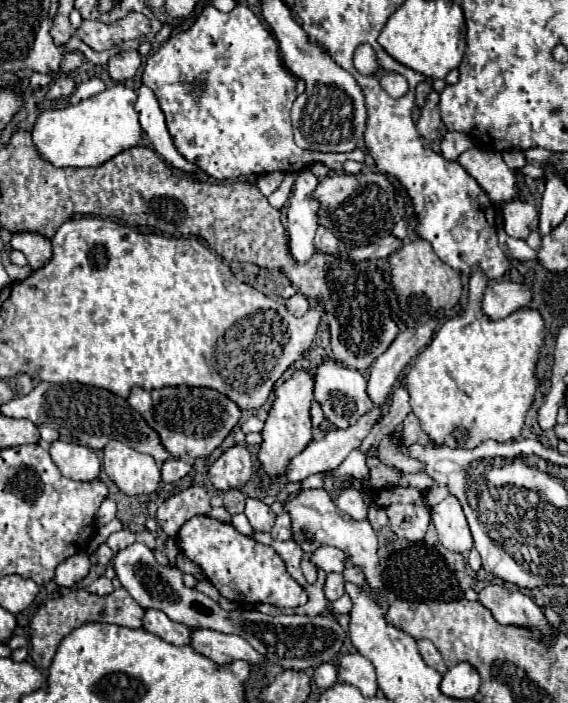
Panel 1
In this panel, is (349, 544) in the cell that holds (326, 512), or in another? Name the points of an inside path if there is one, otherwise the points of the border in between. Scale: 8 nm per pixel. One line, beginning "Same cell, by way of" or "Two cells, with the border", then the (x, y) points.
Same cell, by way of (335, 530)

